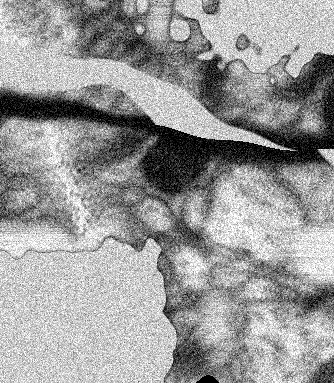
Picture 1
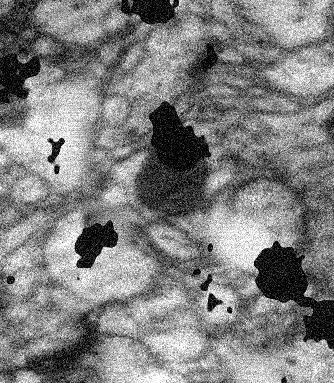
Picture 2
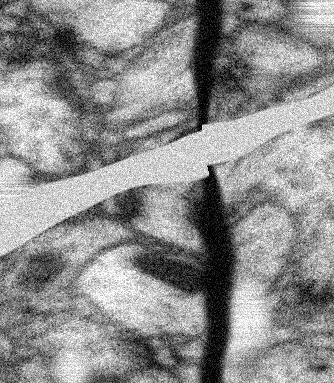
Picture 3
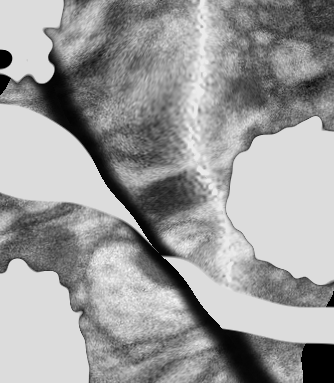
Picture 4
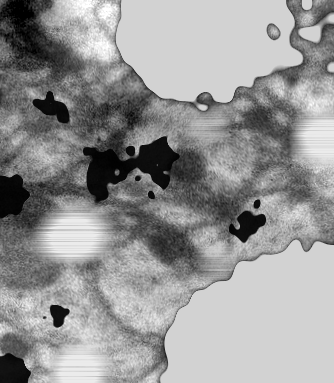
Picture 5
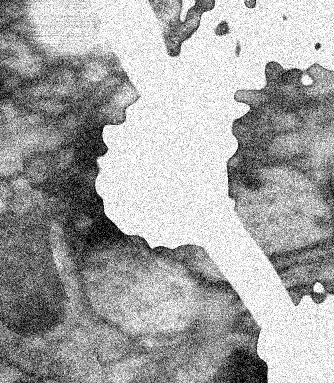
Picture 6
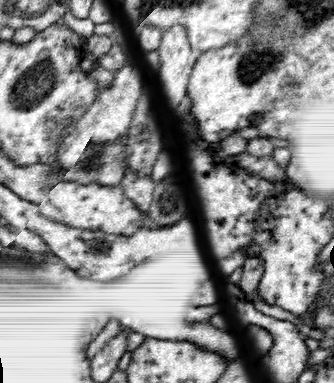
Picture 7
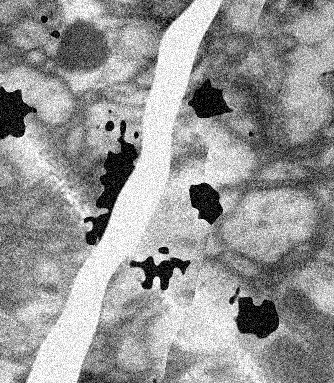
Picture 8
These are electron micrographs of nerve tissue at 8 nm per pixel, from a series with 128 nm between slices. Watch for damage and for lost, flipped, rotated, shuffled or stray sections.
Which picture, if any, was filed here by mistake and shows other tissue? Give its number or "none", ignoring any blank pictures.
7

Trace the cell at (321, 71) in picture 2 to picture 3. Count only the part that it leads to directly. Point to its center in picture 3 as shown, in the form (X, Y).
(274, 52)

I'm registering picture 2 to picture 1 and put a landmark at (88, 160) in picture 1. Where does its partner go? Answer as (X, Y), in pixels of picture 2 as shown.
(101, 177)

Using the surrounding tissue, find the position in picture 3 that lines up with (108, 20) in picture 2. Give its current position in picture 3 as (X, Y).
(125, 15)

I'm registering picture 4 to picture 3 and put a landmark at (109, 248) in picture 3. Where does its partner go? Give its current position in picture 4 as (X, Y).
(99, 235)

